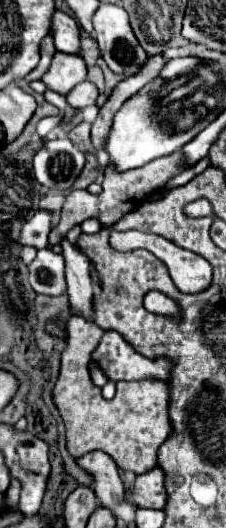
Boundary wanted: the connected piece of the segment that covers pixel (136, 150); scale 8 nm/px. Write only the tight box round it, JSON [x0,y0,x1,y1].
[104,57,208,173]

